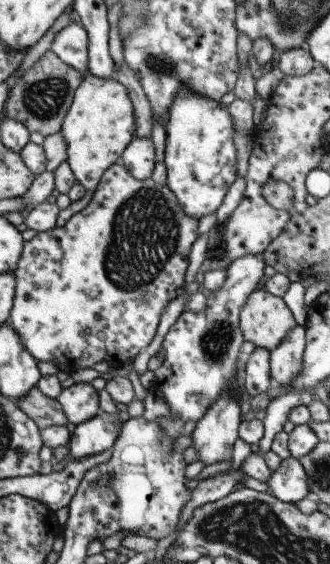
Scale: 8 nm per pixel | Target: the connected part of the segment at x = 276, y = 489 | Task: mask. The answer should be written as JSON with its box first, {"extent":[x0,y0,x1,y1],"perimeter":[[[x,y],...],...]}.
{"extent":[266,457,310,504],"perimeter":[[[293,457],[281,459],[280,465],[271,472],[266,483],[271,494],[284,503],[295,504],[310,496],[308,478],[301,463]]]}

